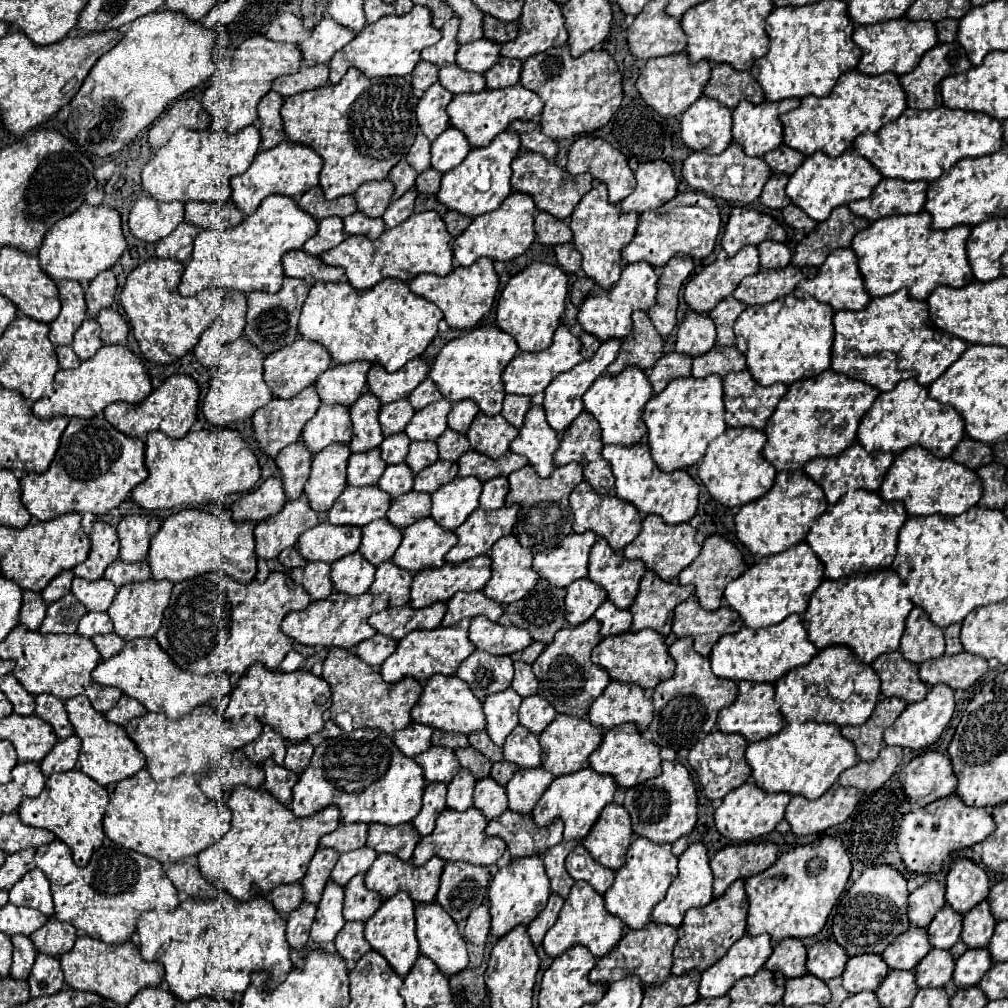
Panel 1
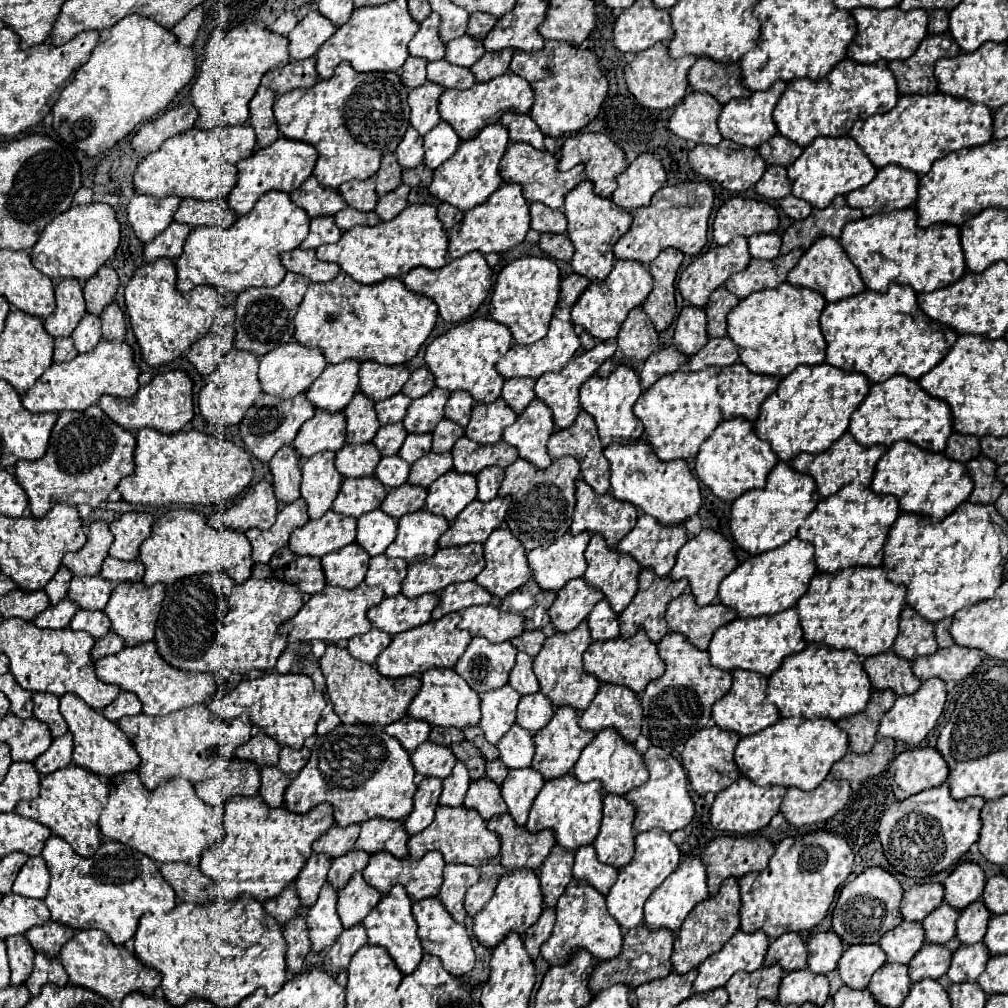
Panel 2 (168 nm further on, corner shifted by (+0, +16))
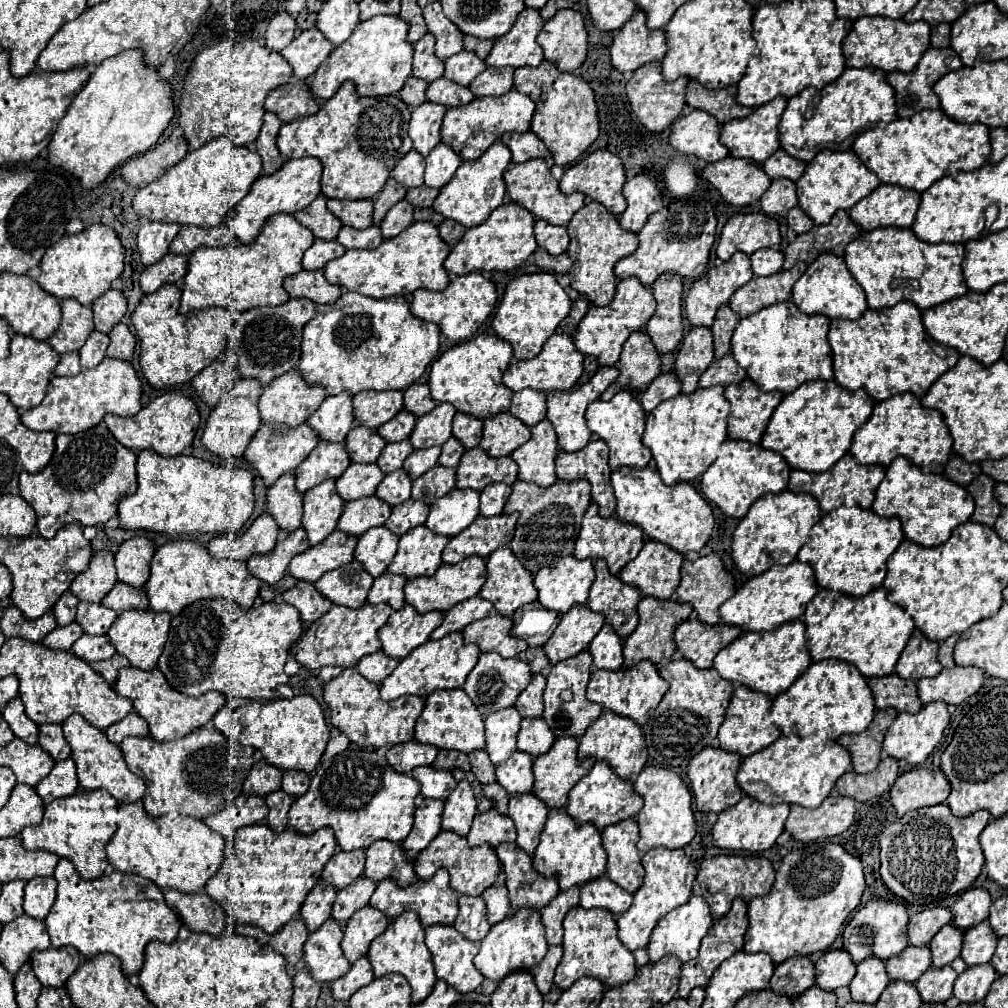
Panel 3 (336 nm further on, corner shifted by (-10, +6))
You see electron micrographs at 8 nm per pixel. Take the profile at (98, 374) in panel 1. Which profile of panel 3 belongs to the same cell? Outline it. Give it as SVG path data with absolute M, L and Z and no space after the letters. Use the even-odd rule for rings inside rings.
M104 358L96 368L82 370L78 376L54 376L46 396L36 408L22 412L22 424L32 430L50 430L56 434L76 434L96 426L106 414L134 416L142 408L142 382L126 360Z

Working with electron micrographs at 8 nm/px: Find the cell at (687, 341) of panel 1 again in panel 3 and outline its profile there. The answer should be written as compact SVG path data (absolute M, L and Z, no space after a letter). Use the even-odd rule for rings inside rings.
M696 326L688 332L674 362L676 374L682 382L682 392L694 392L698 388L698 378L714 360L712 332L706 326Z

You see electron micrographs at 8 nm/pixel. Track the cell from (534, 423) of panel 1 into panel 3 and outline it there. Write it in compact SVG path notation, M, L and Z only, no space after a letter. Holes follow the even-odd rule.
M544 418L532 428L532 438L512 452L518 464L520 480L534 482L538 486L550 486L558 480L554 460L558 456L558 438L554 426Z

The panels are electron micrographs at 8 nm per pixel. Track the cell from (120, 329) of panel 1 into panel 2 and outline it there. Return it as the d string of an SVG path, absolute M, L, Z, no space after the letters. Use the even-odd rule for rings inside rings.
M110 304L104 308L102 316L102 338L104 340L124 340L126 334L126 322L124 312L118 308L118 304Z

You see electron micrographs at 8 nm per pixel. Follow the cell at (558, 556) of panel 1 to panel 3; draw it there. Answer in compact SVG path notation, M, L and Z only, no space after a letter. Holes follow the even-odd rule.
M574 556L560 558L556 566L544 568L536 574L534 586L538 590L538 602L556 612L568 612L574 604L586 602L590 586L594 582L592 560L578 560Z

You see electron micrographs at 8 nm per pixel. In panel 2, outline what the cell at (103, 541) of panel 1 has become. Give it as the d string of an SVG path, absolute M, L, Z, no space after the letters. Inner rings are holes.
M92 522L88 528L88 542L82 550L70 552L64 556L62 566L66 566L72 576L96 576L100 574L102 562L108 556L112 544L112 532L106 522Z

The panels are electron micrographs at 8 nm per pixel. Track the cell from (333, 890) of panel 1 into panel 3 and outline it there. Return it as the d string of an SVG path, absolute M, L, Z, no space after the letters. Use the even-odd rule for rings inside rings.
M332 916L308 936L304 944L304 960L318 982L332 982L348 972L350 962L340 948L342 938L342 924Z

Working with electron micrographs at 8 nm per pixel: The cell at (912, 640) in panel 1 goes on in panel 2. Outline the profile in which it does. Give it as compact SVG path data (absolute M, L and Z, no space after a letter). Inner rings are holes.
M906 606L900 616L900 632L892 650L896 656L910 662L918 656L934 654L938 650L934 638L934 624L930 624L918 612Z

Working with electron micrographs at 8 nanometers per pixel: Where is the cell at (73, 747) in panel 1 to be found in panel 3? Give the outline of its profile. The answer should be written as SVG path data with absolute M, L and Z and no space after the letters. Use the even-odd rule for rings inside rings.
M72 758L60 760L54 764L52 772L38 782L36 792L44 798L44 802L52 802L60 796L70 796L78 790L78 778L76 778L76 762Z

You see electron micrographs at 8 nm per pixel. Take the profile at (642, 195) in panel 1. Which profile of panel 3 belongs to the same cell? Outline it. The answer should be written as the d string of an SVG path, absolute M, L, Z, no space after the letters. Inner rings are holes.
M636 174L632 180L628 180L624 184L624 198L628 208L620 216L620 226L632 232L638 232L650 214L664 208L662 182L648 174Z

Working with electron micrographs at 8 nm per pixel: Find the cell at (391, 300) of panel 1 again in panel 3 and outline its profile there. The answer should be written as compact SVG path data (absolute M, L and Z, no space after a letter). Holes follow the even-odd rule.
M344 292L334 304L320 304L316 316L304 326L302 358L298 368L308 384L322 384L328 394L340 394L344 390L350 394L358 394L360 390L404 390L422 376L438 350L440 326L412 318L406 298L372 300L356 292Z

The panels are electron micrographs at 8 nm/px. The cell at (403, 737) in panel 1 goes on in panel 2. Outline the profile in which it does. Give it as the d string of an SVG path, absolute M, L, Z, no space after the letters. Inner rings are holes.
M404 716L398 722L388 724L384 730L388 736L394 736L402 744L402 748L408 752L412 752L422 742L426 742L430 734L430 726L426 722L414 720L410 716Z

